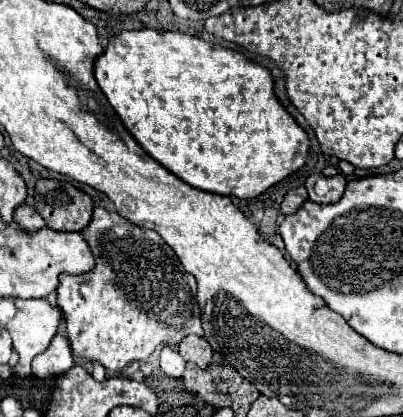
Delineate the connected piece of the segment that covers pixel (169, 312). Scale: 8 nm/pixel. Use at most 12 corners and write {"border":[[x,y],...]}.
{"border":[[95,207],[61,273],[73,353],[109,371],[203,335],[159,233]]}

